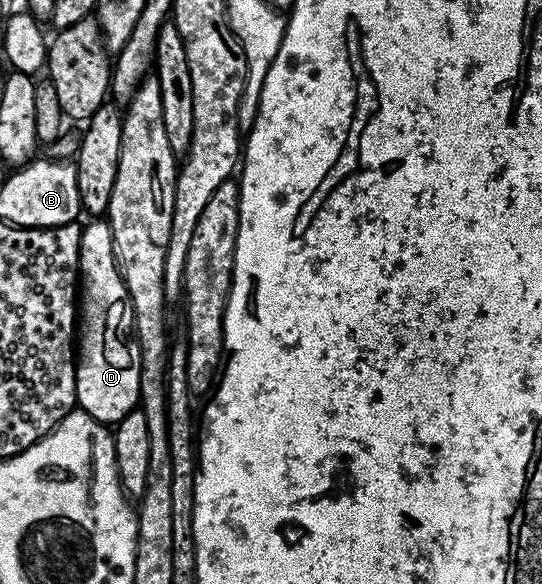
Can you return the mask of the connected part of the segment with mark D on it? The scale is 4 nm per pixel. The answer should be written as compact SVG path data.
M93 219L88 226L87 224L81 230L81 263L79 266L79 352L75 357L75 364L77 366L77 405L84 409L85 412L90 413L95 420L102 423L116 423L122 421L123 418L131 412L131 410L138 408L141 399L141 354L134 342L124 333L125 321L121 318L121 313L125 315L132 314L133 305L129 301L129 292L125 286L125 280L119 275L117 264L113 258L113 240L111 239L111 231L109 230L108 220Z

